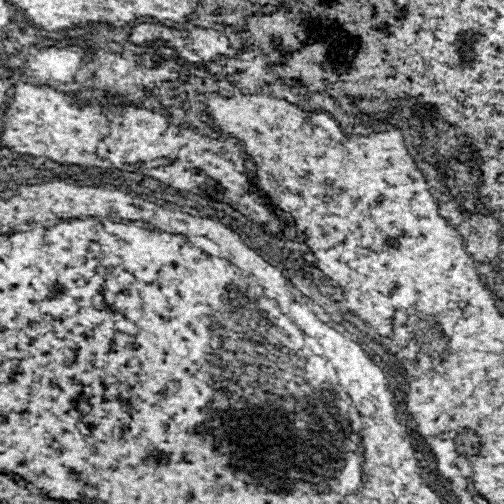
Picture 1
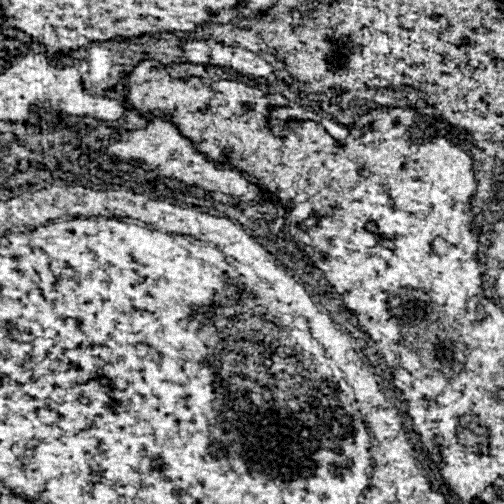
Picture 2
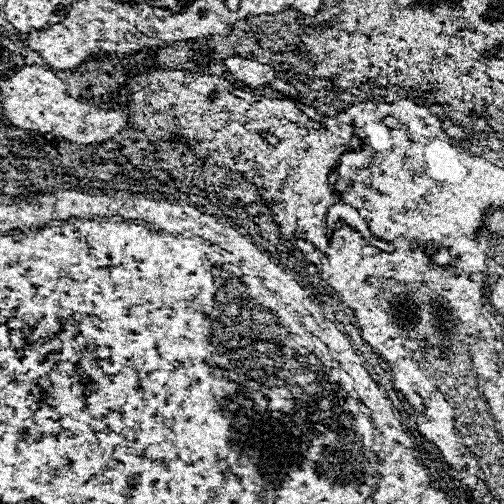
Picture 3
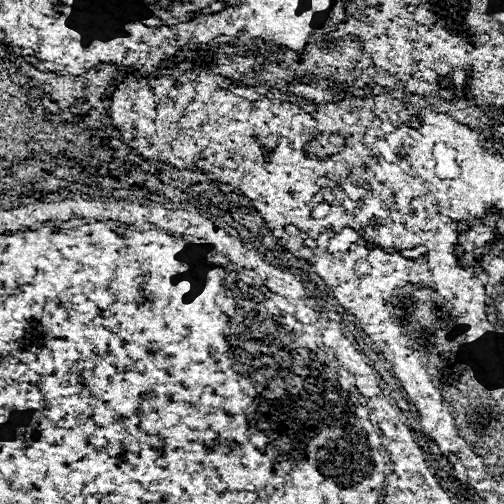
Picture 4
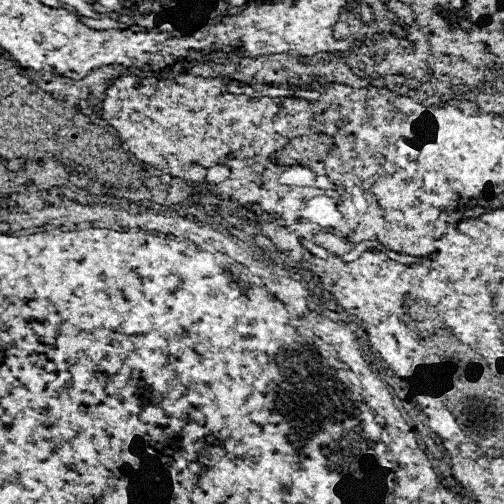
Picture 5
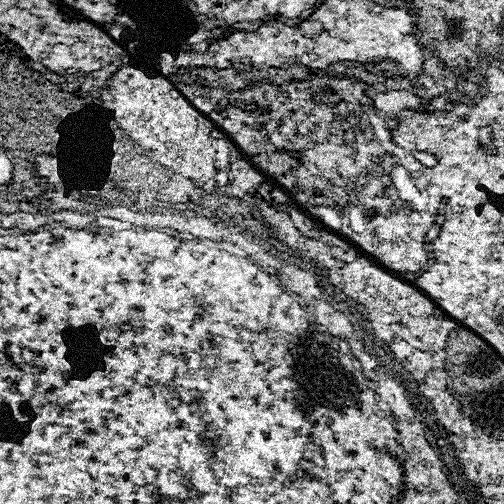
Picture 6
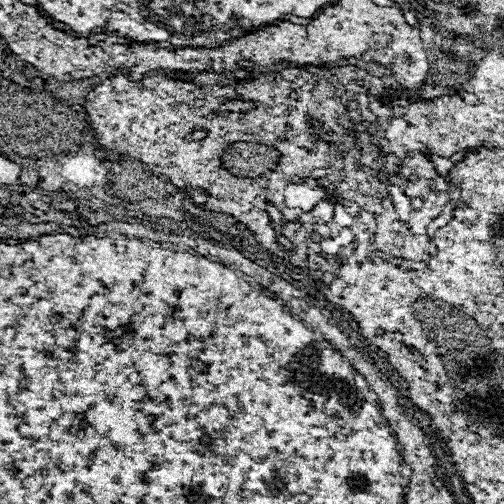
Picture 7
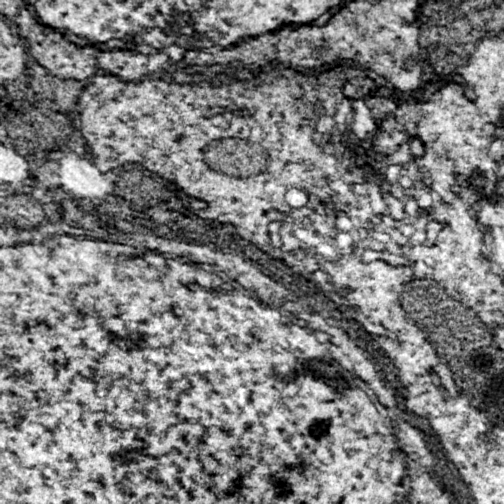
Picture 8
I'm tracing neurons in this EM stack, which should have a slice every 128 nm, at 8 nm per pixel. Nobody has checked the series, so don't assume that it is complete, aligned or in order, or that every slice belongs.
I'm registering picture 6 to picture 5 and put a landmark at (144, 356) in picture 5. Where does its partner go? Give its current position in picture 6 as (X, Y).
(148, 352)

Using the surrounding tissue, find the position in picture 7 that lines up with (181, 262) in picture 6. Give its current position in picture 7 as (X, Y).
(175, 269)

